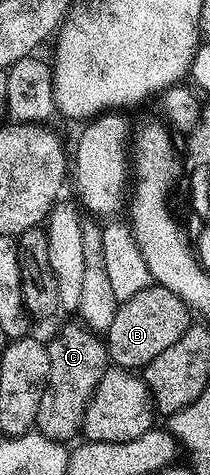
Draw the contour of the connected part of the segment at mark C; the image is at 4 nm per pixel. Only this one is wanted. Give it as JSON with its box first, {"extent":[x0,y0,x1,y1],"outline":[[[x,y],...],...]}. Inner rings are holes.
{"extent":[36,323,111,442],"outline":[[[84,323],[65,324],[50,340],[47,340],[51,374],[43,390],[43,402],[39,402],[36,431],[49,439],[69,442],[81,431],[83,414],[99,378],[111,367],[109,349],[104,339],[92,327]]]}

